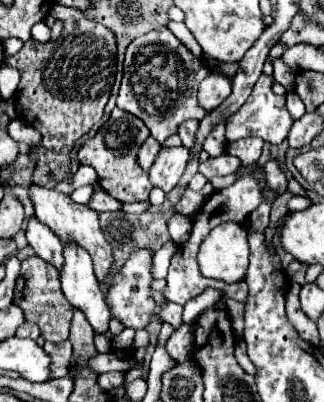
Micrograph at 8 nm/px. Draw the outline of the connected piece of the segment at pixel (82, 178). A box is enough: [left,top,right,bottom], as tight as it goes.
[71,165,97,189]

